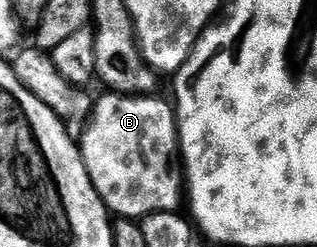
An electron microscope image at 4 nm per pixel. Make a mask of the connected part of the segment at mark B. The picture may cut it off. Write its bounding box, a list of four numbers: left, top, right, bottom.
[80,91,184,219]

